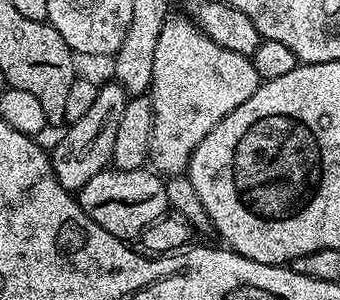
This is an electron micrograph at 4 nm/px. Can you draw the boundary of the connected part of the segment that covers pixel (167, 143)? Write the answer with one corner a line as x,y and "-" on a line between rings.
168,17
161,28
161,36
157,36
157,48
153,48
153,76
149,91
153,104
153,136
149,162
163,176
184,173
197,144
201,144
201,140
205,140
205,136
209,136
209,132
213,132
213,128
221,124
221,120
225,120
233,108
245,104
245,100
249,100
249,96
253,96
261,84
257,68
253,68
250,58
229,48
221,48
221,44
205,36
190,17
182,17

